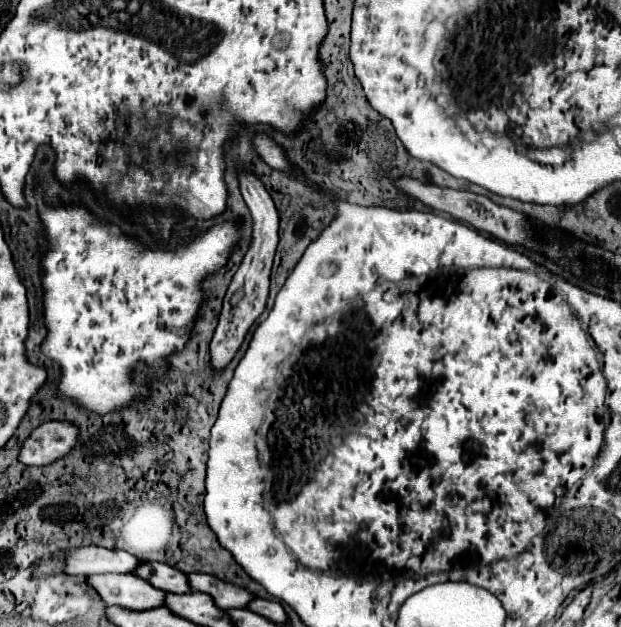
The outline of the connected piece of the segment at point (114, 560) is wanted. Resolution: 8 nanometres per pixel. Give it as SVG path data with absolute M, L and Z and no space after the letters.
M84 546L66 550L66 570L72 576L88 574L132 574L142 562L122 550L108 550L100 546Z

